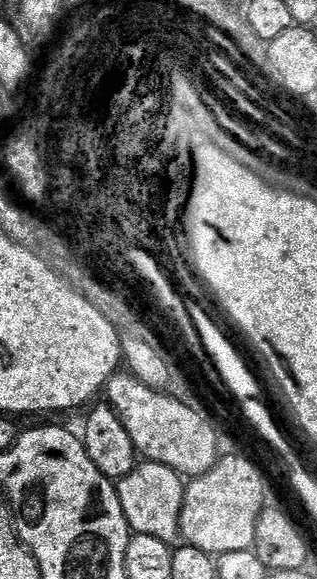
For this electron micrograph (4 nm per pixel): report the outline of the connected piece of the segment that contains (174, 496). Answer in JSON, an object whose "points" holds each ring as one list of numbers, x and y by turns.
{"points":[[139,461,134,467,134,471,128,476,117,479,116,489,120,508,124,508,124,516,128,520,131,531,134,534,143,534,144,536,156,536,156,540,174,544,180,538,180,512,184,504,184,492,186,491,186,482,183,475,178,474,172,468,168,468,159,462]]}

